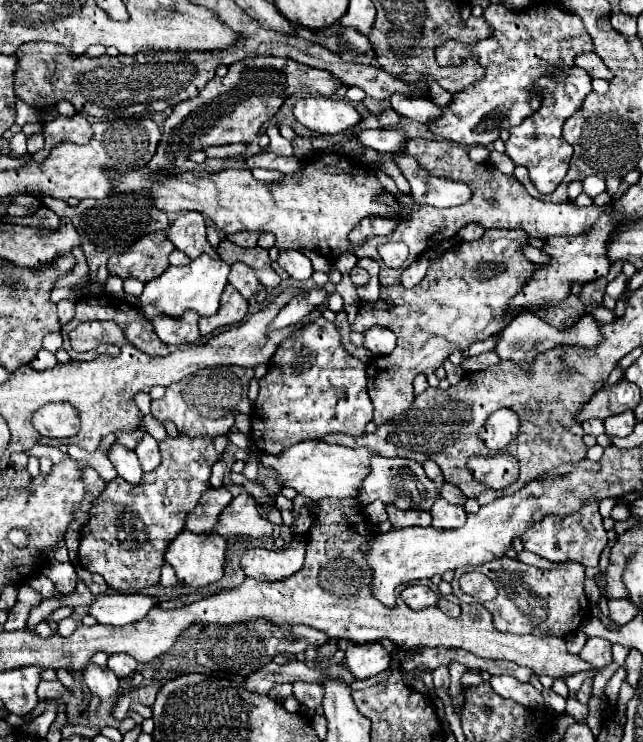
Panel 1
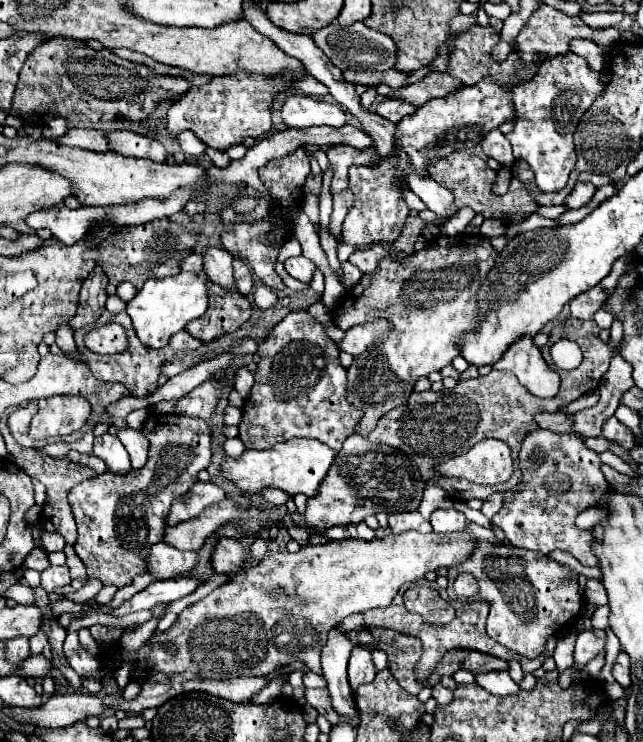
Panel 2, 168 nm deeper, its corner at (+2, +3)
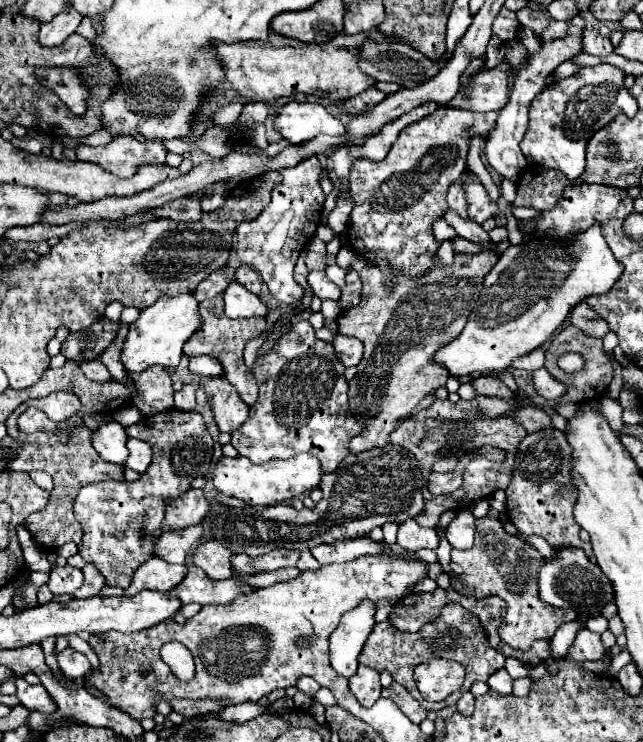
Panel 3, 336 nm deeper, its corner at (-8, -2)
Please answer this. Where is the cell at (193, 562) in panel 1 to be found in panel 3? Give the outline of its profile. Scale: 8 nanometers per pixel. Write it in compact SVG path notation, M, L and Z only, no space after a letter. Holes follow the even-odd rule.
M150 557L140 569L136 569L136 577L132 579L132 585L124 591L126 595L136 595L142 589L150 591L170 591L174 589L186 575L186 565L170 565L166 561L160 561L158 557Z

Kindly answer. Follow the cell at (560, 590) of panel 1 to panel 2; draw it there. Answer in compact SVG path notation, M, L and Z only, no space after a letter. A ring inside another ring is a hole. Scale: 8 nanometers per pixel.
M478 540L470 560L448 568L450 600L456 600L452 582L460 572L474 574L480 582L480 592L474 598L490 604L488 634L496 642L528 658L536 658L544 652L548 636L558 636L572 628L584 606L584 598L578 588L578 572L532 550Z

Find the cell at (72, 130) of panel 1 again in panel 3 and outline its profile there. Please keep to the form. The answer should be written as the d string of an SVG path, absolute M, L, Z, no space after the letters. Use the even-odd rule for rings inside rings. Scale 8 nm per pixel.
M116 137L104 147L80 145L76 149L76 159L96 163L118 177L132 177L140 169L140 165L166 165L166 153L168 151L160 141Z

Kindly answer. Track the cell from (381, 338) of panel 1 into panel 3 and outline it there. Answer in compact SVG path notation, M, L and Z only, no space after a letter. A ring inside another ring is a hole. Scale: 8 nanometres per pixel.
M336 335L332 339L332 345L336 349L336 355L340 357L340 361L344 363L344 367L352 367L352 365L358 365L360 359L362 359L362 351L364 351L364 345L362 341L354 339L354 337L344 337L344 335Z

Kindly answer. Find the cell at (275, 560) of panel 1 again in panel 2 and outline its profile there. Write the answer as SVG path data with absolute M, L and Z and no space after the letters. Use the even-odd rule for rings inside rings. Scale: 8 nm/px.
M220 538L212 554L212 566L220 574L232 574L244 568L248 550L234 538Z

